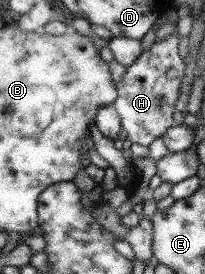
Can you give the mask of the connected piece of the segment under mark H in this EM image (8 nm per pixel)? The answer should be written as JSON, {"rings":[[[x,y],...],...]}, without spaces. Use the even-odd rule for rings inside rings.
{"rings":[[[175,30],[175,33],[160,43],[155,41],[148,50],[140,52],[136,61],[125,68],[122,79],[115,86],[117,96],[112,105],[119,115],[121,129],[132,144],[148,147],[153,139],[175,126],[172,113],[175,111],[174,103],[184,75],[184,63],[176,48],[179,39]]]}

